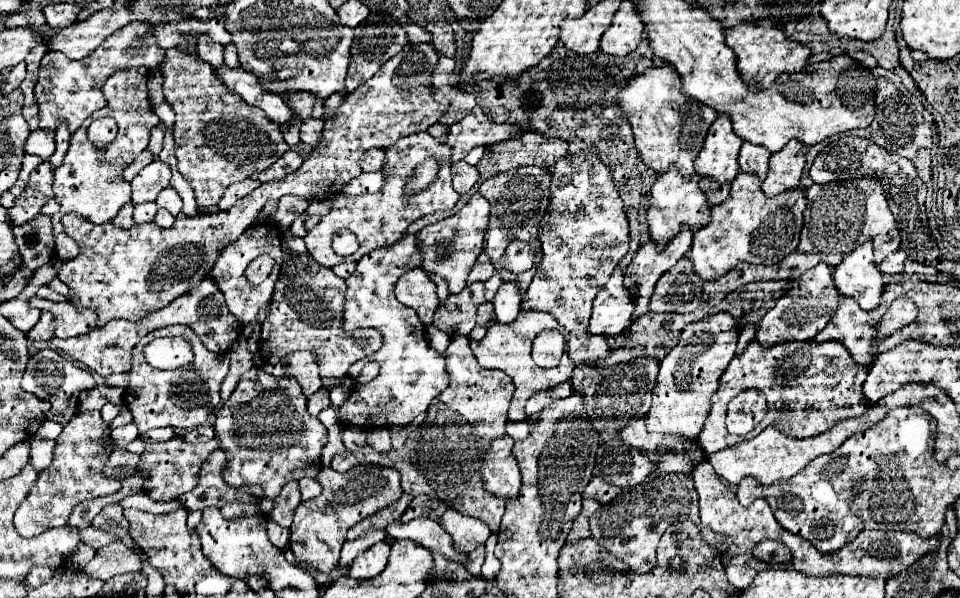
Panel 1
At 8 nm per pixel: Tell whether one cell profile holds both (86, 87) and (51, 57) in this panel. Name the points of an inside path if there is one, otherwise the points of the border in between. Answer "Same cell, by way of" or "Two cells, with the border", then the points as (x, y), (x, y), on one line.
Same cell, by way of (82, 81)

